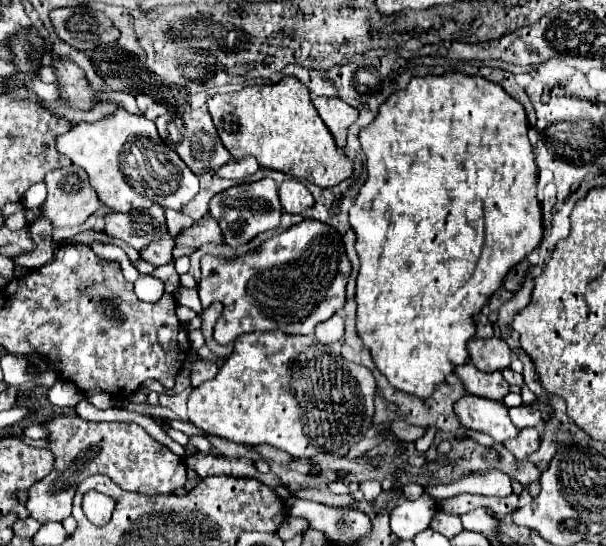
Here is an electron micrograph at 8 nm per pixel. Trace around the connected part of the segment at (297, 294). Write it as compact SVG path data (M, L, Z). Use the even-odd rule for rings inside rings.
M303 220L241 258L223 260L217 256L203 256L201 272L201 304L203 308L213 302L225 306L215 326L215 340L219 344L229 344L239 334L259 330L313 334L319 322L343 308L351 264L335 228L317 220Z

